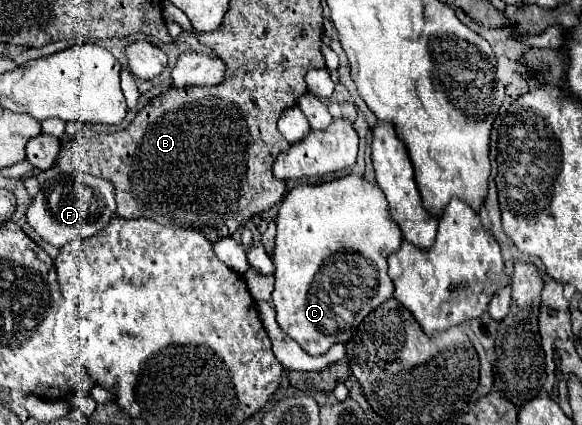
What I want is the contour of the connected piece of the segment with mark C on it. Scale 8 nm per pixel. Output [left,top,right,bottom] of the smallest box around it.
[272,174,402,356]

